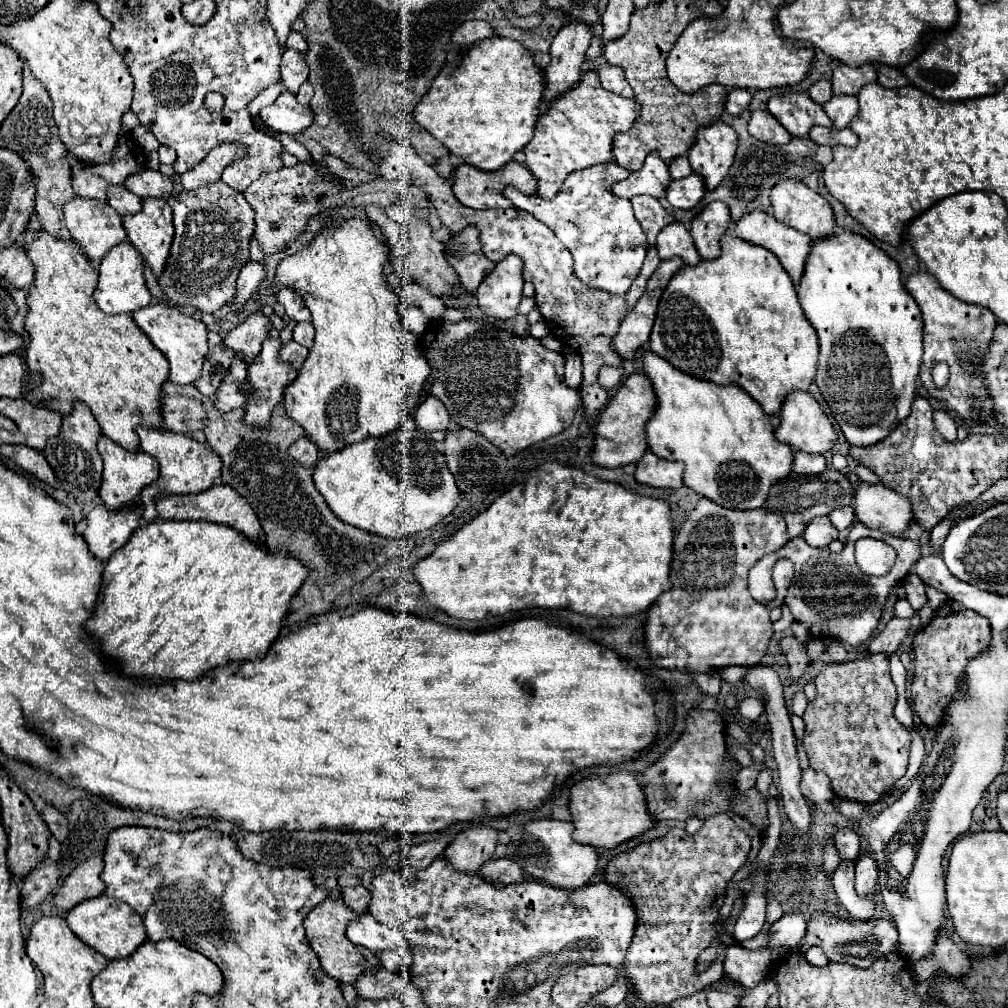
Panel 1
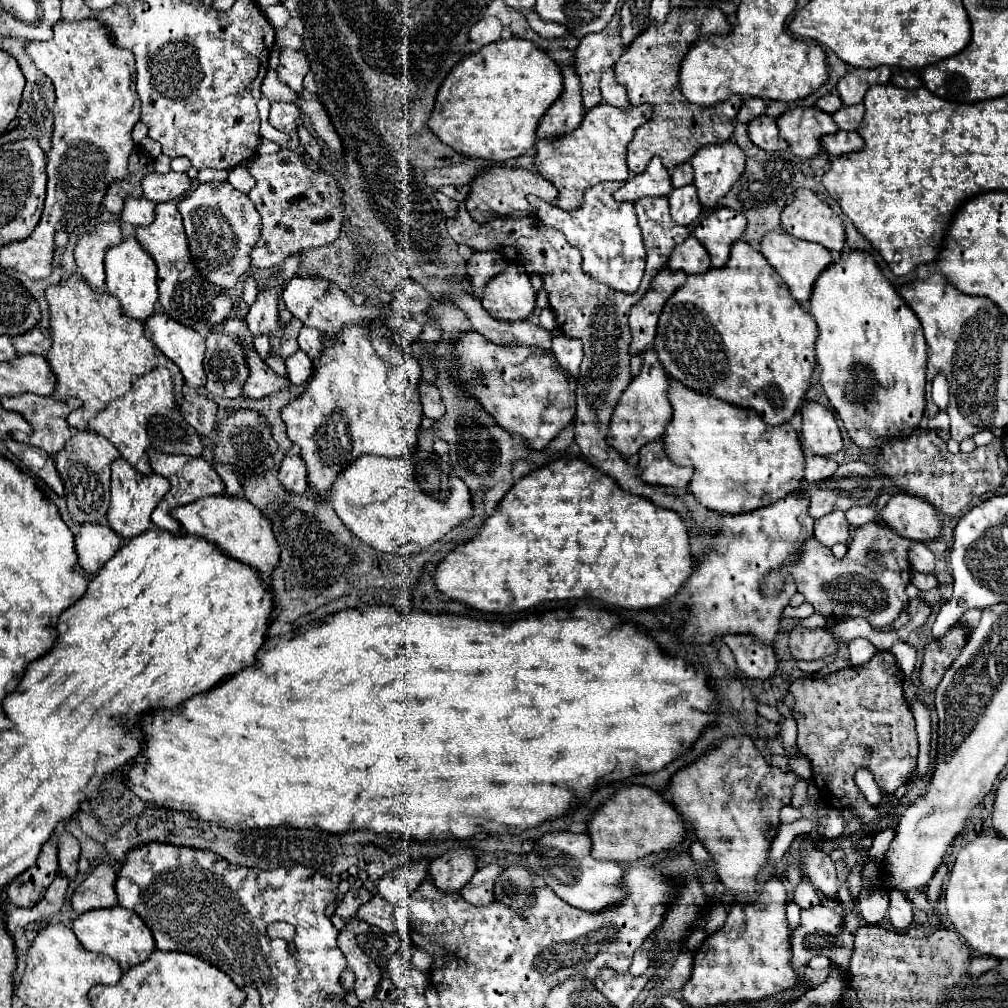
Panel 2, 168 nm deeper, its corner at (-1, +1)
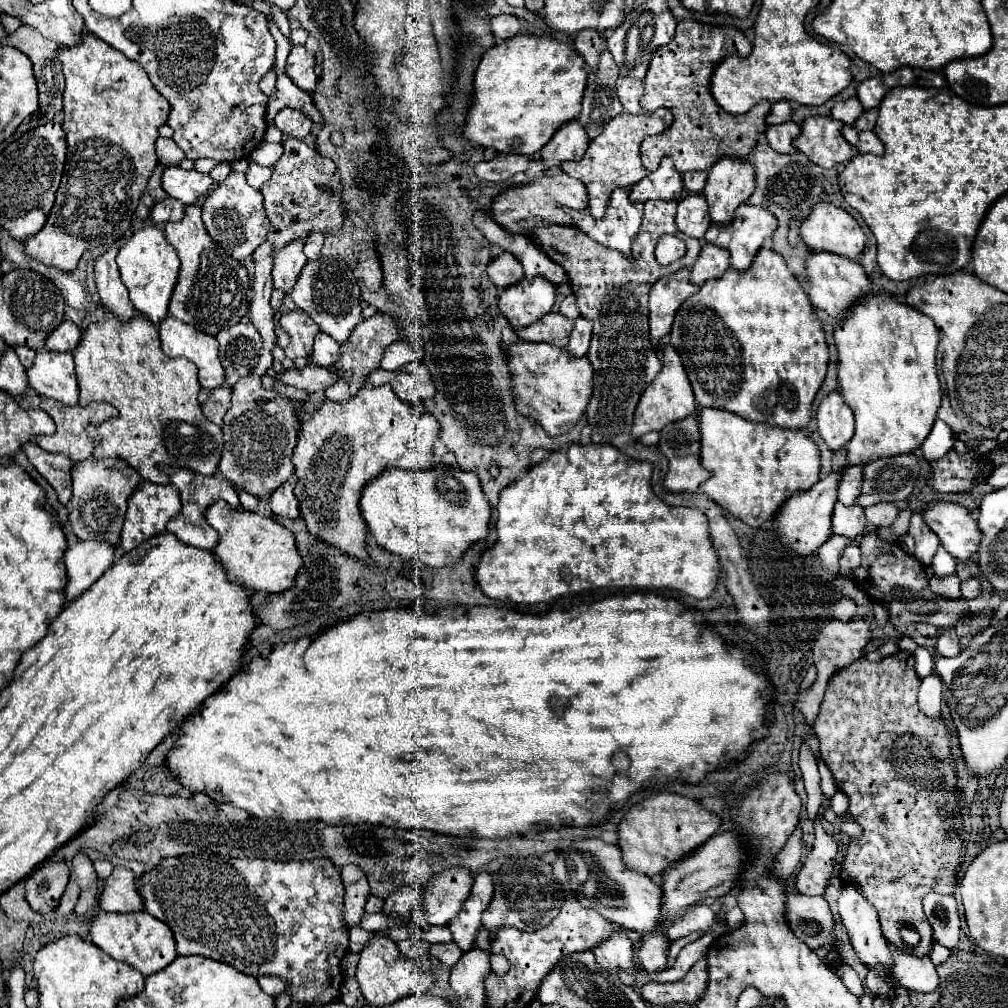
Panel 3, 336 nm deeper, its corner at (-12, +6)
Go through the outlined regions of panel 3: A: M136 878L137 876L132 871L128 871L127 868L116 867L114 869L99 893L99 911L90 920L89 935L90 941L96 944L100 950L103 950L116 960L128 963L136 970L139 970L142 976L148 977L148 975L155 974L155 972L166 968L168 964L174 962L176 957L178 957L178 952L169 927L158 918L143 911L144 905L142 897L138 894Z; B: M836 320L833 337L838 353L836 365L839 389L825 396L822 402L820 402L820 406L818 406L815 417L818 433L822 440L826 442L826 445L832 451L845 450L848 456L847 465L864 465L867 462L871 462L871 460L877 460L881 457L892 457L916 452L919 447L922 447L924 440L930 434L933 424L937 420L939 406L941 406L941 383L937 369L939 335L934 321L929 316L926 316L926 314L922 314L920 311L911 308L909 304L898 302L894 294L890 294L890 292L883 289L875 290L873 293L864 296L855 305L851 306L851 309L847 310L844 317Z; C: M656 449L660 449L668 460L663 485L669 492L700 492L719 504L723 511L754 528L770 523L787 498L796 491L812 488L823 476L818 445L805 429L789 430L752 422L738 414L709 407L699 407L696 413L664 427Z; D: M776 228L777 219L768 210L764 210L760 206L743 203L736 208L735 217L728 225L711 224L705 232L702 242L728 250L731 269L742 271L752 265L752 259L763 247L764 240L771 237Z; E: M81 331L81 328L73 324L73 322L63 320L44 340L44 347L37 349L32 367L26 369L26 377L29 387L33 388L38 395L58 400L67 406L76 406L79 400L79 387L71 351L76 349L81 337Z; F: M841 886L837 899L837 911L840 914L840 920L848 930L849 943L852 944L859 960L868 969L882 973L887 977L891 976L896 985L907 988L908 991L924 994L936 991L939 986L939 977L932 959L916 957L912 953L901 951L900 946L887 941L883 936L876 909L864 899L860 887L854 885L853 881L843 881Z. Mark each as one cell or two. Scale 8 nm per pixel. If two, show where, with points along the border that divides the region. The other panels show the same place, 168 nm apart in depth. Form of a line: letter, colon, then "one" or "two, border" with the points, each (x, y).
A: two, border (99, 911), (121, 912), (142, 911)
B: two, border (838, 390), (854, 416), (853, 434), (845, 444), (844, 449)
C: two, border (696, 413), (699, 429), (699, 463), (709, 473), (709, 476), (699, 486), (699, 491)
D: one
E: two, border (43, 347), (55, 351), (70, 351)
F: two, border (887, 941), (886, 947), (892, 958), (890, 975)

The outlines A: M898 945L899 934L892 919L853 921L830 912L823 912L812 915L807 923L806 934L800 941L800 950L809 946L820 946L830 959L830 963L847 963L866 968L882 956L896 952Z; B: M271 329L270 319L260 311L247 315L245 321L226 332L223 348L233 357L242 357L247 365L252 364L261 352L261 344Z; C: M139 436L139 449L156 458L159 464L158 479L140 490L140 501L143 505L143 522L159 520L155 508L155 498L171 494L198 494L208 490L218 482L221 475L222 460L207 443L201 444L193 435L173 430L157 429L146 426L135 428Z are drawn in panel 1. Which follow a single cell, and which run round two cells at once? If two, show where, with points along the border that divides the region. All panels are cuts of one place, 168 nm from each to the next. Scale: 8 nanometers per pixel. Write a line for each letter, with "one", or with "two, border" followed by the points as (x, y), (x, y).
A: one
B: one
C: one

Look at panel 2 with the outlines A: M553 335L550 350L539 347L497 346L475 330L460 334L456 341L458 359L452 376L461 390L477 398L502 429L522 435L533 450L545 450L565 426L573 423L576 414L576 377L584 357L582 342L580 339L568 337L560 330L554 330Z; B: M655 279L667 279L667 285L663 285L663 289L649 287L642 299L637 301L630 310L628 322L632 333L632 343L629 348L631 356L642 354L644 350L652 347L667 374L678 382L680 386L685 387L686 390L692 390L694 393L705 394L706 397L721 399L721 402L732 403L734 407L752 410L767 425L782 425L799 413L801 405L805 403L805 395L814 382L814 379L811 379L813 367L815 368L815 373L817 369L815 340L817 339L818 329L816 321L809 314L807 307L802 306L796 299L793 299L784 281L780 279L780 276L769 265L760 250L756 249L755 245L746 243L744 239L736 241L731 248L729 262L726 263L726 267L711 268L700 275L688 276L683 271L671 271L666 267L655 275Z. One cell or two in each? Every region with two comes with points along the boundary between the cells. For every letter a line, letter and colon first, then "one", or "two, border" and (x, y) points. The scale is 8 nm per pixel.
A: two, border (550, 350), (556, 358), (556, 362), (575, 378)
B: two, border (687, 276), (686, 281), (662, 306), (658, 316), (652, 347)

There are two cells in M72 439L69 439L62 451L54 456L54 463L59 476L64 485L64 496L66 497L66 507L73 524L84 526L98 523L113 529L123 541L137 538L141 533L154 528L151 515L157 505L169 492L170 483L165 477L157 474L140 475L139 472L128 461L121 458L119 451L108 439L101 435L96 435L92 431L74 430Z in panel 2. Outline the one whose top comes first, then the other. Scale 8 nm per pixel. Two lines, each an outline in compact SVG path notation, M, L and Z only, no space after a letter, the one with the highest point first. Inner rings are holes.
M74 430L62 451L54 456L54 463L64 485L66 507L73 524L84 526L98 523L107 526L110 507L111 467L121 458L119 451L108 439L92 431Z
M125 459L115 460L111 467L111 496L107 514L110 529L113 529L123 541L126 541L137 538L137 535L141 536L141 533L154 528L151 515L169 492L169 488L169 481L162 475L154 473L140 475Z

